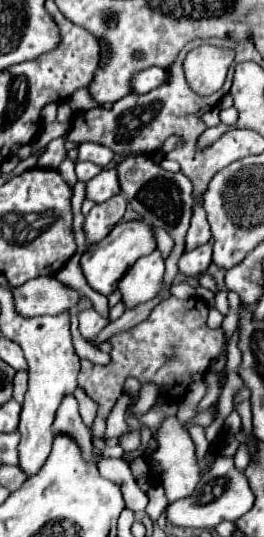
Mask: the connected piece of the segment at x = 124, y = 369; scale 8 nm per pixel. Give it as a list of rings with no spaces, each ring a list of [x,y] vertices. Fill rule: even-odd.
[[[167,295],[159,305],[153,307],[151,315],[145,321],[109,339],[113,345],[113,351],[111,351],[113,361],[109,365],[103,367],[91,361],[81,361],[79,387],[97,405],[97,415],[91,425],[93,435],[103,437],[107,415],[115,405],[117,397],[121,395],[121,389],[127,377],[137,377],[141,383],[153,381],[161,389],[165,389],[169,395],[177,397],[191,383],[199,381],[201,375],[205,375],[213,357],[217,357],[225,349],[223,329],[209,329],[205,321],[207,321],[207,305],[203,299],[193,297],[187,301],[181,301],[173,295]],[[169,353],[175,353],[175,357],[167,359]]]

